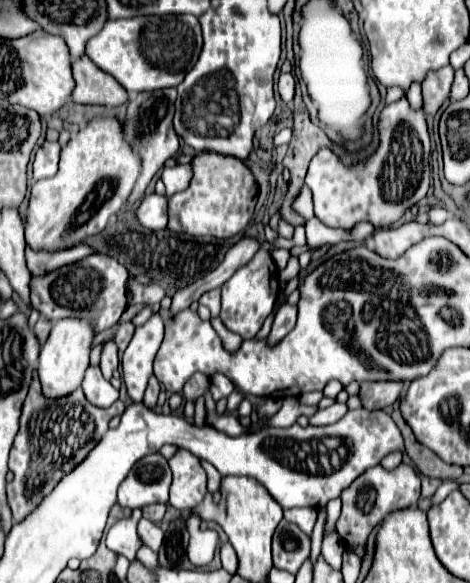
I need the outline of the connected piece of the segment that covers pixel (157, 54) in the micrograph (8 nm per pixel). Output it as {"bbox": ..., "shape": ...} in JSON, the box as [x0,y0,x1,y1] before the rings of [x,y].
{"bbox":[86,16,202,92],"shape":[[[140,16],[108,20],[106,26],[86,42],[86,56],[104,72],[114,76],[126,92],[144,92],[178,86],[202,50],[202,32],[196,16]]]}

